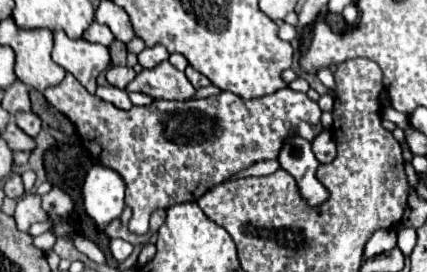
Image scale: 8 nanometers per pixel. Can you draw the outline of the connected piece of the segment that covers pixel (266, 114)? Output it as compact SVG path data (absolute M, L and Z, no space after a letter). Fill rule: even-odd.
M66 73L64 81L48 87L44 91L44 97L50 105L54 105L58 111L62 111L78 129L78 135L84 143L84 147L92 153L92 157L118 171L120 177L126 183L126 205L132 207L134 215L128 223L128 231L134 235L146 235L150 213L156 209L168 209L176 203L186 201L198 201L210 187L222 183L230 175L258 163L264 159L276 159L278 151L288 135L296 131L298 135L306 137L308 141L314 139L322 131L320 125L320 107L316 101L310 101L306 93L298 93L292 89L280 89L272 95L260 97L256 101L242 101L238 95L230 91L222 91L218 95L196 99L196 101L154 101L150 107L132 107L130 111L122 111L116 107L110 107L110 103L98 99L96 95L90 95L74 75Z

